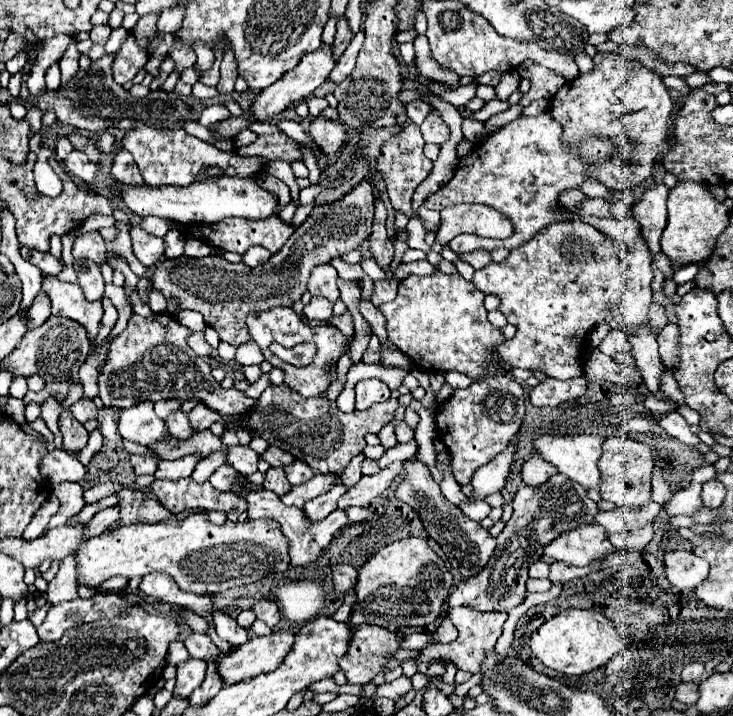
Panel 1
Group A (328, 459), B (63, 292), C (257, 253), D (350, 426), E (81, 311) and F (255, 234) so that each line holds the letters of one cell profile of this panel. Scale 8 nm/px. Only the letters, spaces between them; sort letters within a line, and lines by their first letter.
A D
B E
C
F

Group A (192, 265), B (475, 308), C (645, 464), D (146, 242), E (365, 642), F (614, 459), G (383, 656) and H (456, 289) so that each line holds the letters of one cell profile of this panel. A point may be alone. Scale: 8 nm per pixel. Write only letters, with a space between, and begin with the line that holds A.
A
B H
C F
D
E G

